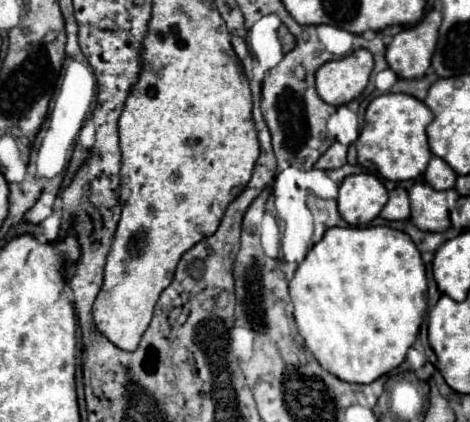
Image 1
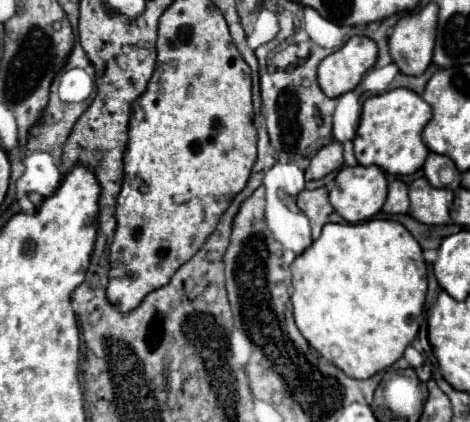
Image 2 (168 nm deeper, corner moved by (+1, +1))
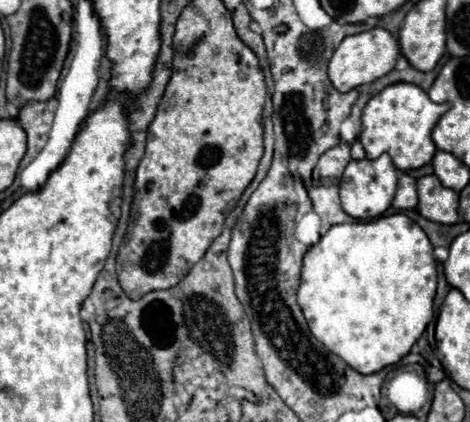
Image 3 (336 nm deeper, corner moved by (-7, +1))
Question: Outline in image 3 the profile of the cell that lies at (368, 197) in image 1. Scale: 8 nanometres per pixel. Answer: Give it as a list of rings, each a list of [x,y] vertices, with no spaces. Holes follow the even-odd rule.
[[[384,153],[378,159],[360,159],[350,161],[342,179],[340,179],[340,203],[342,209],[354,219],[374,219],[380,217],[392,203],[396,193],[396,167],[392,165],[390,157]]]

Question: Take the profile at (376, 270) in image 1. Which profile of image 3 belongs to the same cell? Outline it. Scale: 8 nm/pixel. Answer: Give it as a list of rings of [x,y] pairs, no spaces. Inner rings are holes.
[[[404,213],[378,217],[364,223],[332,225],[316,245],[304,255],[298,305],[308,321],[312,335],[334,355],[344,359],[354,371],[372,375],[388,365],[396,365],[410,353],[426,325],[434,317],[436,259],[426,233]]]

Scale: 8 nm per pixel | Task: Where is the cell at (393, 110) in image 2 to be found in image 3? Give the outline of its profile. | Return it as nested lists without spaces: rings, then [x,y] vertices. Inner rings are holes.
[[[394,83],[384,87],[380,93],[370,97],[362,111],[362,135],[360,143],[364,145],[366,157],[376,159],[382,153],[392,157],[392,163],[400,171],[412,171],[428,165],[436,153],[436,145],[430,137],[436,121],[442,113],[448,111],[448,105],[438,105],[430,101],[428,93],[412,83]]]

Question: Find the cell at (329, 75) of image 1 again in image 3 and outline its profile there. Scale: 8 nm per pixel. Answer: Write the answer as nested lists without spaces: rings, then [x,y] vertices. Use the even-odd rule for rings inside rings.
[[[374,27],[370,31],[350,35],[338,45],[338,49],[334,51],[334,55],[328,63],[328,77],[340,93],[348,93],[364,83],[372,83],[372,81],[380,79],[382,75],[390,73],[396,67],[396,59],[398,59],[396,39],[386,29]]]

